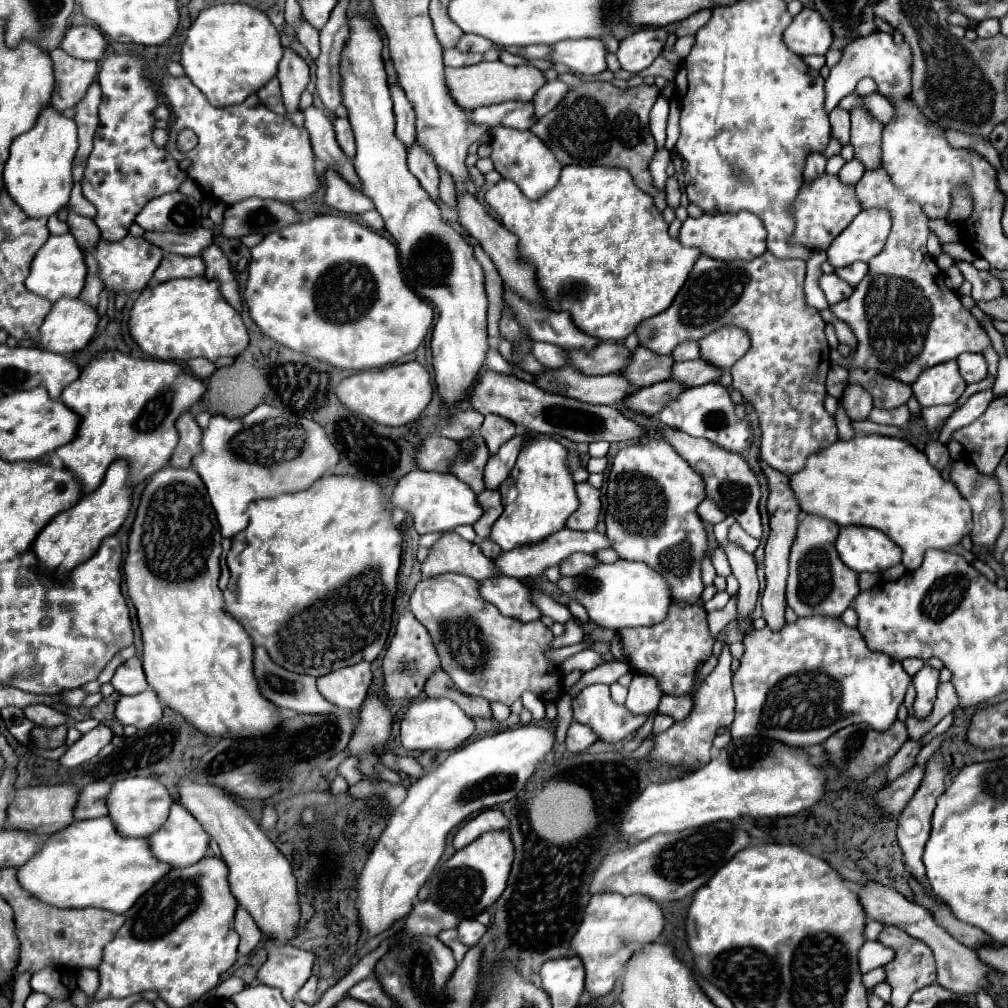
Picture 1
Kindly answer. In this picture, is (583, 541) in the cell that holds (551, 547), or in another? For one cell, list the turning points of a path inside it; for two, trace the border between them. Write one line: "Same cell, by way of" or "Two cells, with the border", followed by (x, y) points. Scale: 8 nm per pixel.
Same cell, by way of (553, 548)

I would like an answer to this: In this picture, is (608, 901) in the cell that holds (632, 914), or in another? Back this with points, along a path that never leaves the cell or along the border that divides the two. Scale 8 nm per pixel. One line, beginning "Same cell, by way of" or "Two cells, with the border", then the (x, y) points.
Same cell, by way of (620, 910)

